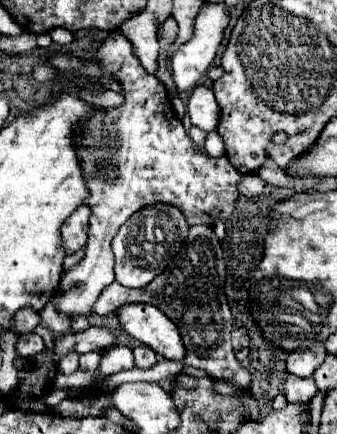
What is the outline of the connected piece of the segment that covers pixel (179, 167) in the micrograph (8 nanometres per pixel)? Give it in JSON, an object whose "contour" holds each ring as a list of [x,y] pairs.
{"contour":[[[115,32],[109,36],[97,48],[97,58],[121,82],[125,104],[95,112],[89,122],[79,124],[75,134],[77,156],[83,164],[85,180],[91,190],[87,204],[91,206],[93,216],[89,220],[85,258],[65,272],[63,278],[69,278],[71,284],[51,298],[55,310],[65,312],[69,318],[89,316],[95,298],[103,292],[103,286],[109,286],[115,280],[111,242],[133,212],[155,202],[175,204],[183,210],[189,226],[213,226],[219,216],[223,220],[231,216],[239,196],[237,182],[241,174],[231,162],[227,162],[225,156],[211,158],[197,148],[195,142],[191,142],[181,126],[181,120],[175,118],[165,86],[143,70],[139,58],[133,54],[131,42],[123,34]]]}

